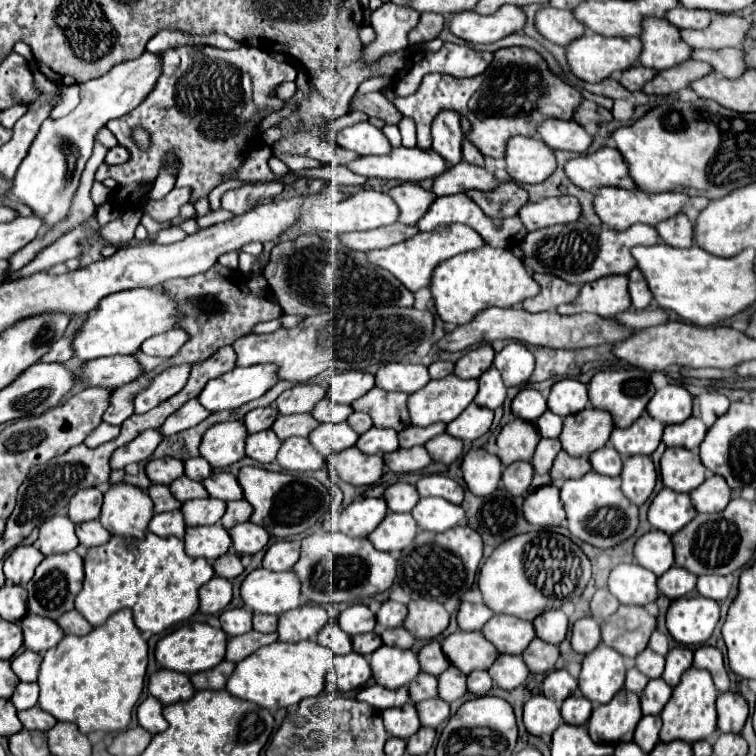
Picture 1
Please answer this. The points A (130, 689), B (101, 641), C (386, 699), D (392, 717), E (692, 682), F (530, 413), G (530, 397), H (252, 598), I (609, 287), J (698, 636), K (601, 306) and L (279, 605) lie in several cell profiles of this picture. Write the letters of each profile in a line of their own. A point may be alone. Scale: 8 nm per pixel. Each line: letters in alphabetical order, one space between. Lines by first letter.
A B
C
D
E
F G
H L
I K
J

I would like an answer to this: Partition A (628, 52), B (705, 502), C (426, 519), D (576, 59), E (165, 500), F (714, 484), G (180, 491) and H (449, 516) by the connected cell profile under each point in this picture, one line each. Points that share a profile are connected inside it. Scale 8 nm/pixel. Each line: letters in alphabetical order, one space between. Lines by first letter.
A D
B F
C H
E
G

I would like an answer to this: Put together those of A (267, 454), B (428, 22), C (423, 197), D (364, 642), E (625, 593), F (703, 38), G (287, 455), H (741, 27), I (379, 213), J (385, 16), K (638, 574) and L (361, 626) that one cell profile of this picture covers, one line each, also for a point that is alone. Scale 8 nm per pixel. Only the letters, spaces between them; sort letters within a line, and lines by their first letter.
A
B
C
D
E K
F H
G
I
J
L

